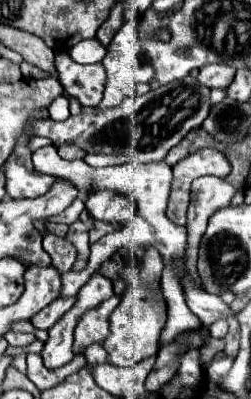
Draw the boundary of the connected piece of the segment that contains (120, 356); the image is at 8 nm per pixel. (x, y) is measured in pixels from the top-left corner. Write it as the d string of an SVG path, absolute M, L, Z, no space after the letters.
M127 261L121 277L125 279L127 289L121 295L121 303L109 317L109 335L101 341L101 345L107 351L107 363L117 367L133 367L139 361L157 355L161 331L167 321L167 305L159 289L153 293L145 287L139 277L139 265L135 261Z

